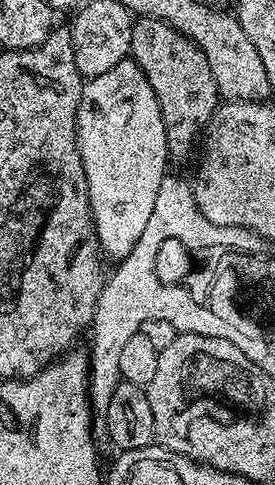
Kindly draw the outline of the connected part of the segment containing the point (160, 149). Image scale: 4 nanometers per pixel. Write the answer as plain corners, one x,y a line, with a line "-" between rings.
125,60
118,67
110,67
106,75
83,82
76,142
88,184
96,241
105,258
113,257
113,262
119,263
142,239
142,231
154,215
154,199
158,199
158,187
166,176
164,168
170,164
162,111
154,87
145,81
136,61

